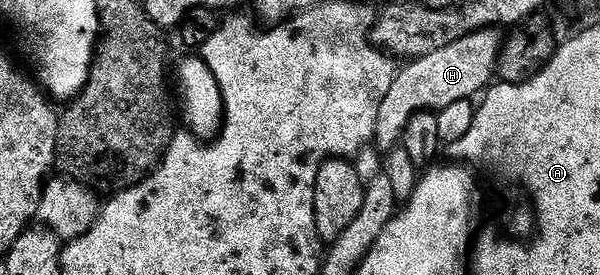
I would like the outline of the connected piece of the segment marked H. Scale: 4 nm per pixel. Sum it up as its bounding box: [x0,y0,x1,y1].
[374,28,504,152]

